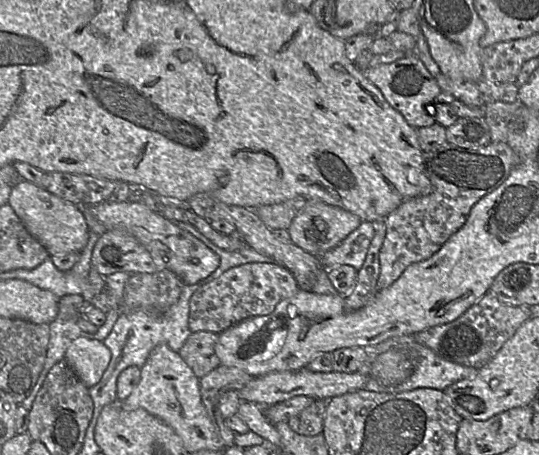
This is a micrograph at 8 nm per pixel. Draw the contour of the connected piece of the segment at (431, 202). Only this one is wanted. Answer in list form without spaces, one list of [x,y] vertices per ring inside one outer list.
[[[446,142],[436,149],[423,152],[423,159],[432,191],[427,195],[404,201],[385,218],[386,235],[379,253],[379,290],[392,285],[410,265],[427,260],[438,252],[450,236],[464,225],[472,207],[482,197],[499,187],[520,161],[507,142],[491,142],[488,146],[472,149]]]

